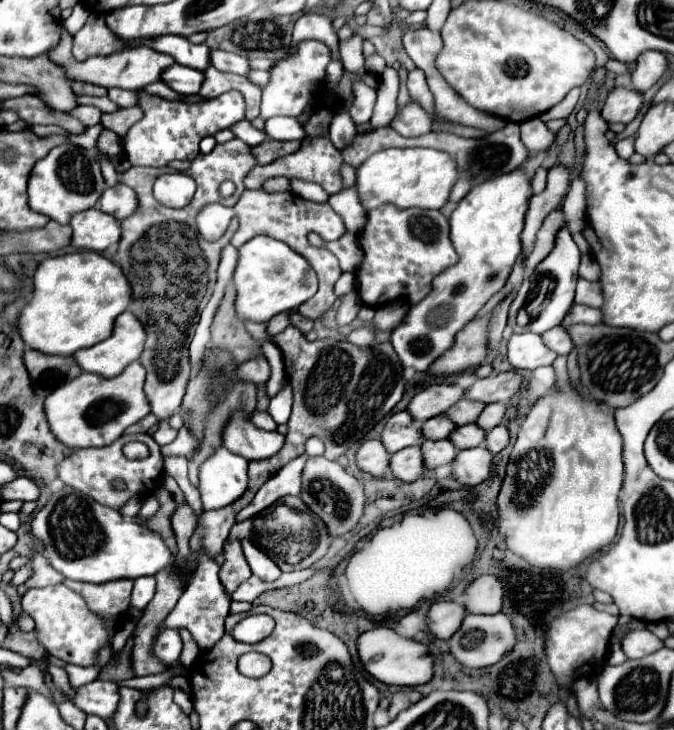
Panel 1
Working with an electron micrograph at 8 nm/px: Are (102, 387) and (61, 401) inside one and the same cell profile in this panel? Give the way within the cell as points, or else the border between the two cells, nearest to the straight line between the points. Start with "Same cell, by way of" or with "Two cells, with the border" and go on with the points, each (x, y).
Same cell, by way of (81, 401)

